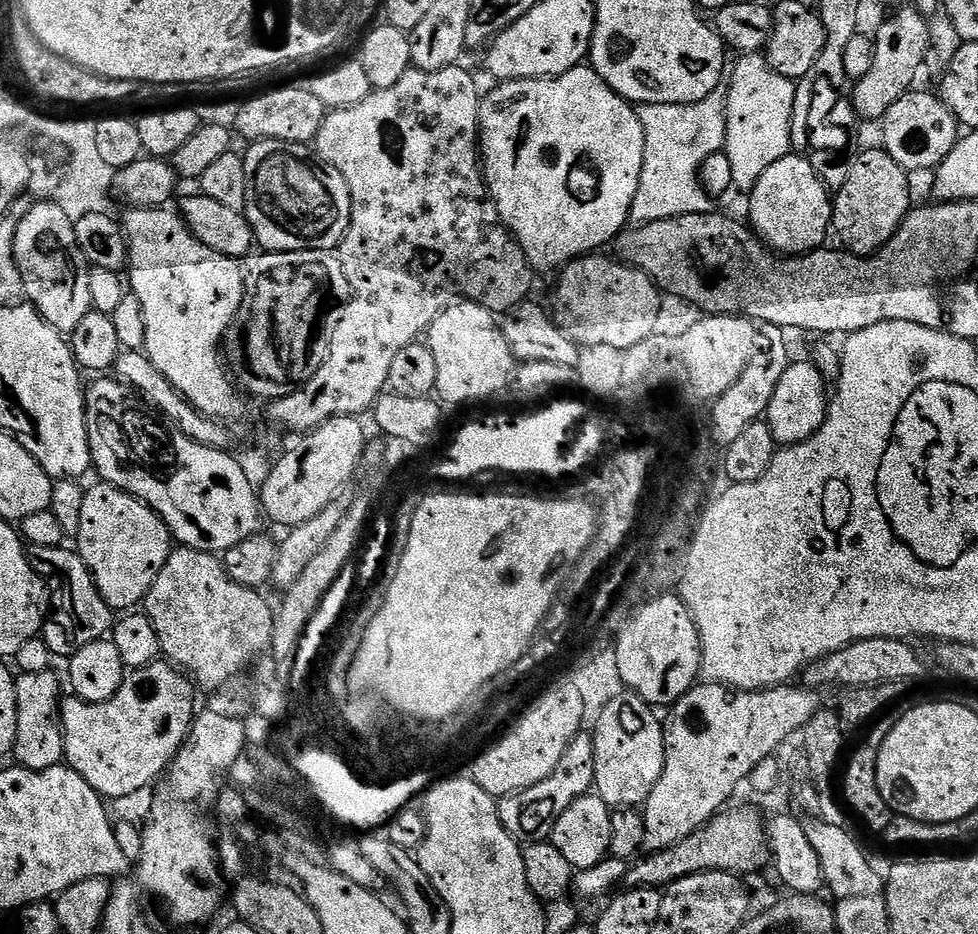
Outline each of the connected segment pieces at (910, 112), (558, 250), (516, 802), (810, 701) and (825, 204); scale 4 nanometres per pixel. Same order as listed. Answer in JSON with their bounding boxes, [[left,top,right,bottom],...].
[[882,90,958,174],[478,66,644,273],[498,734,594,842],[642,682,822,853],[748,154,834,258]]

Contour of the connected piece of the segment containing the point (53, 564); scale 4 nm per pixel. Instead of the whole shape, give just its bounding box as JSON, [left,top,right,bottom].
[27,546,114,658]

